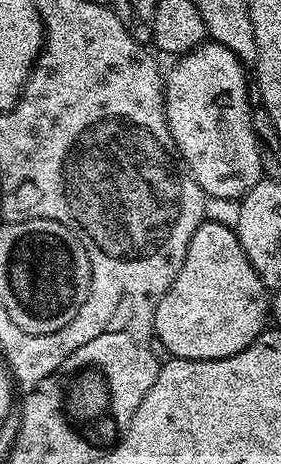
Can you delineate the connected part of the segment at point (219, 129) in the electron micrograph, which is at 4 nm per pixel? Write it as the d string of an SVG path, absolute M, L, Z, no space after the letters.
M210 40L188 51L176 62L179 63L165 74L163 111L167 113L169 132L179 150L179 158L195 183L203 189L204 195L242 199L263 178L257 140L251 123L253 103L247 95L248 71L247 74L243 71L246 70L244 63L233 56L229 48Z

